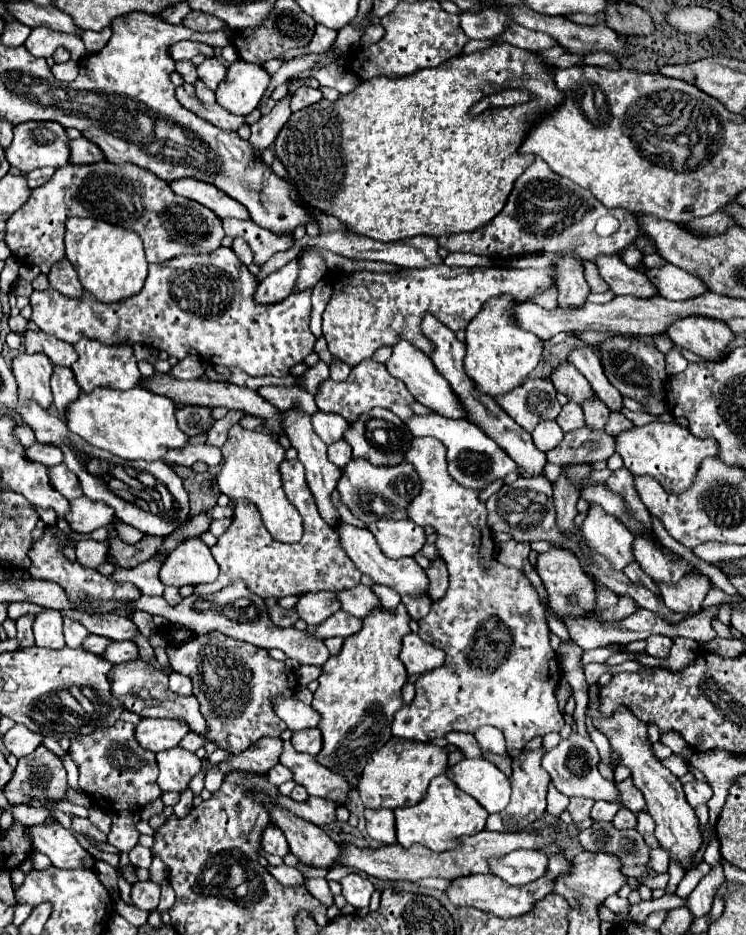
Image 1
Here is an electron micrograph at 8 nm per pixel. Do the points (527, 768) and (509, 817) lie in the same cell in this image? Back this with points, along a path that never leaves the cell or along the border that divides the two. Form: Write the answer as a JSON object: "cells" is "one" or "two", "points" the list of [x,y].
{"cells":"one","points":[[535,783],[513,817]]}

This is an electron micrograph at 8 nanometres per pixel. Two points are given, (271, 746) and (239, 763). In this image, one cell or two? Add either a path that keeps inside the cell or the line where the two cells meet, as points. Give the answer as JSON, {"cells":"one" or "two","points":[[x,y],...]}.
{"cells":"one","points":[[256,756]]}

